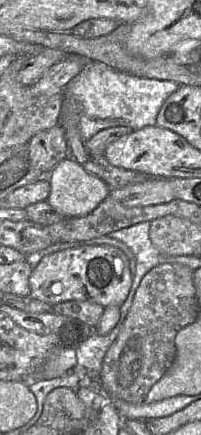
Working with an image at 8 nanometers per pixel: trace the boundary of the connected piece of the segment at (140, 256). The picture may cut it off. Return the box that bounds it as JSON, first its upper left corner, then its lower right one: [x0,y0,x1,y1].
[109,221,171,322]

